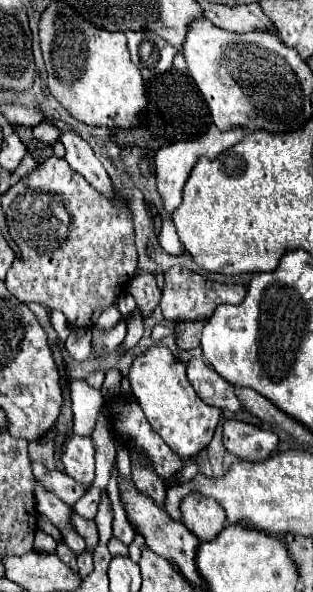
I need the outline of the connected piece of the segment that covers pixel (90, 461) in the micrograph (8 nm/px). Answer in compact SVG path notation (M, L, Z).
M73 437L67 443L67 451L63 453L63 465L67 475L71 475L77 483L91 485L95 479L95 449L89 437Z

